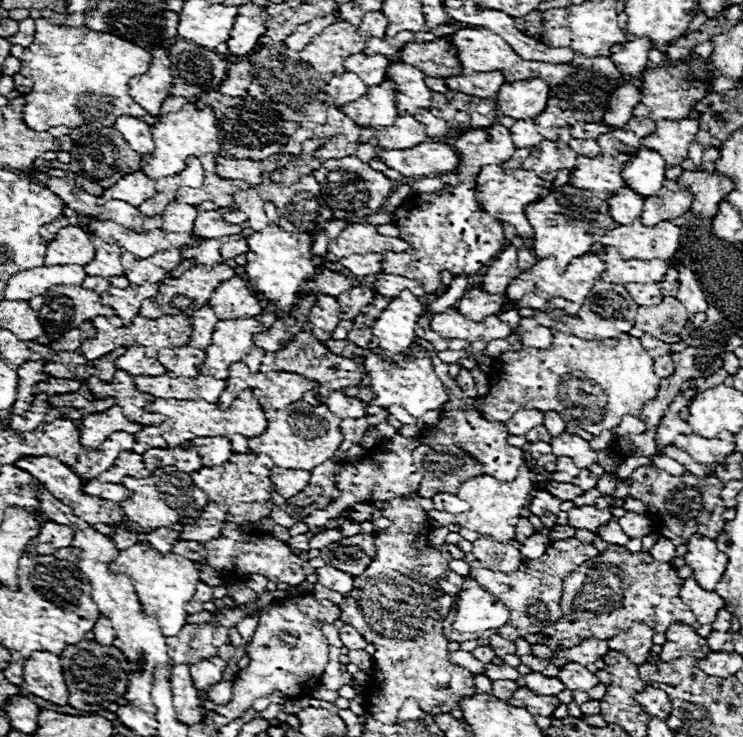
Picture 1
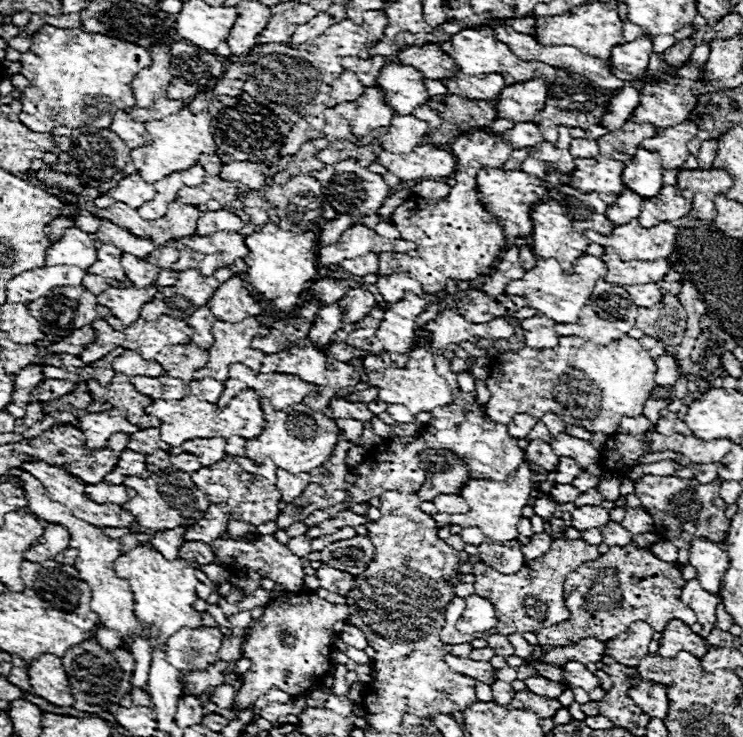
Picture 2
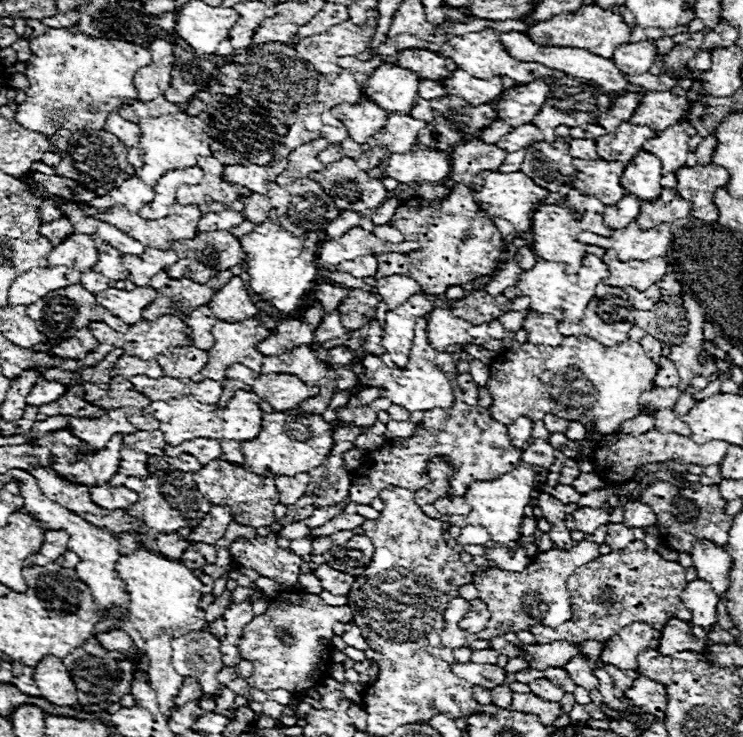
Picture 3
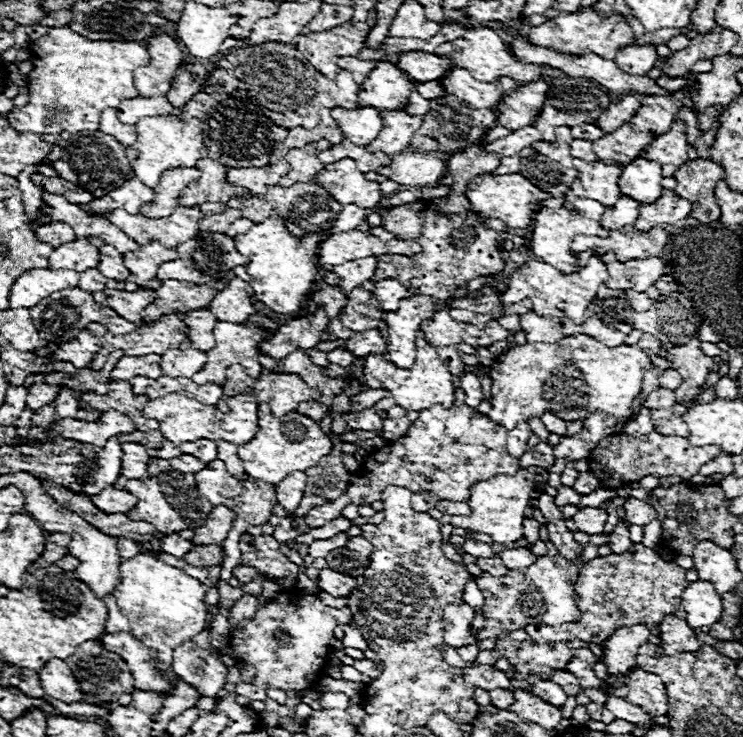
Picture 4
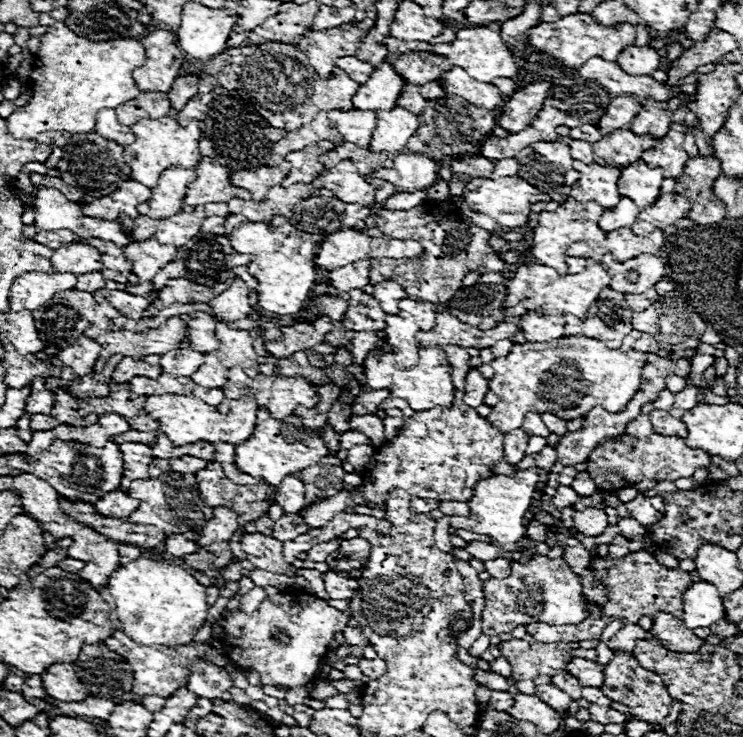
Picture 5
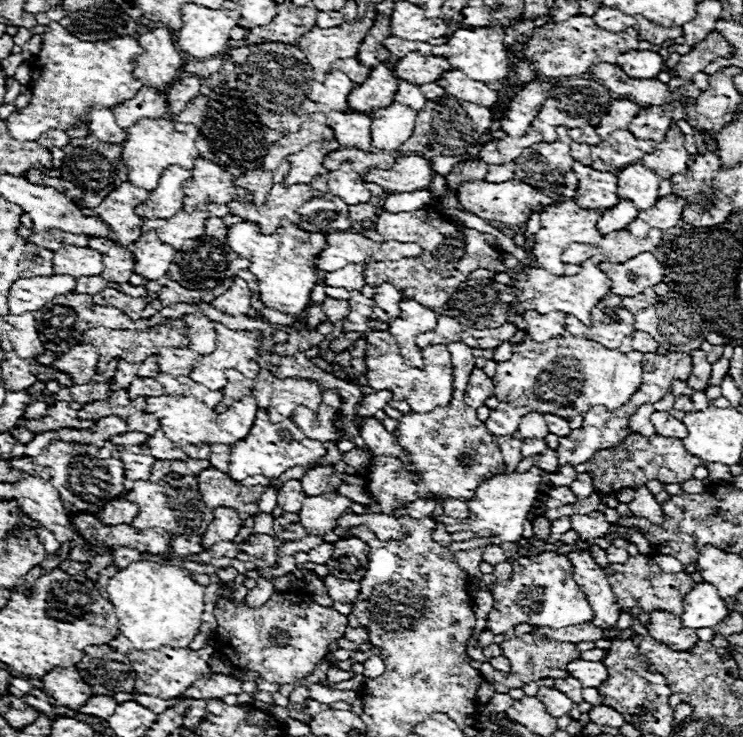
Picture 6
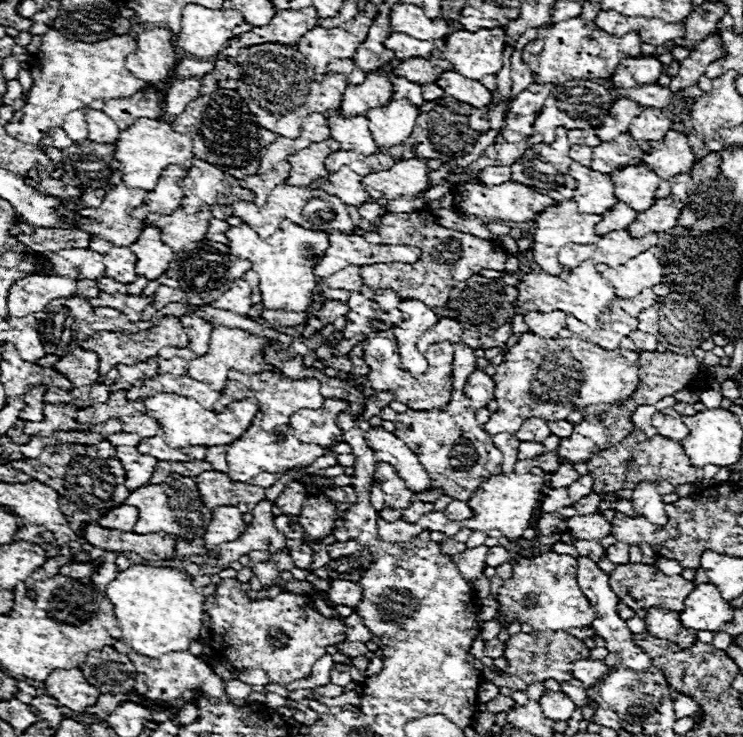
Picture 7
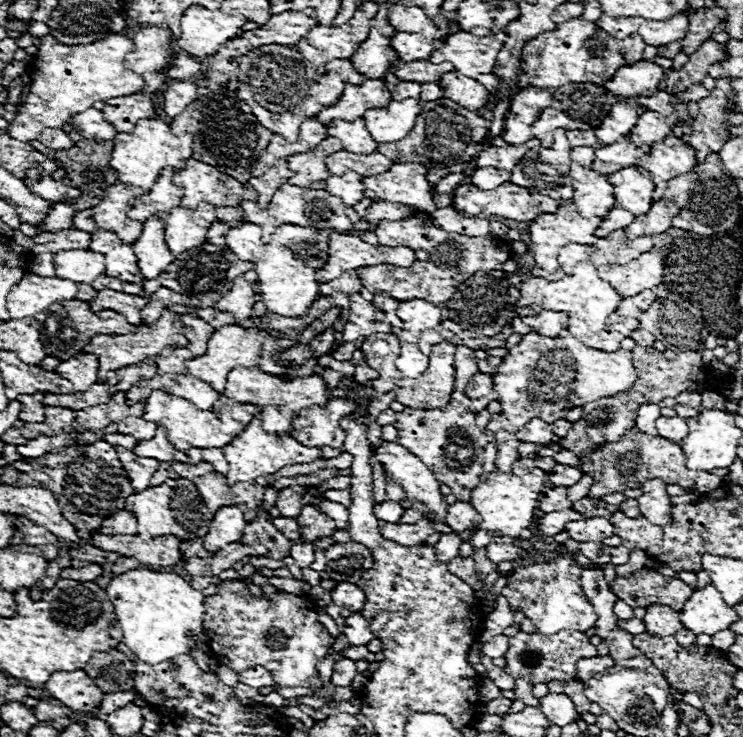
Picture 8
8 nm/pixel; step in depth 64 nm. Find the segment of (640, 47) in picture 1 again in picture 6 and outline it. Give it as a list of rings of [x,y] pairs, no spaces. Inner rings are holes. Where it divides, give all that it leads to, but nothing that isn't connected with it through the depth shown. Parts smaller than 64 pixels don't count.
[[[636,50],[636,52],[620,54],[616,64],[620,70],[624,70],[630,78],[636,78],[636,80],[656,78],[664,68],[662,58],[650,50]]]

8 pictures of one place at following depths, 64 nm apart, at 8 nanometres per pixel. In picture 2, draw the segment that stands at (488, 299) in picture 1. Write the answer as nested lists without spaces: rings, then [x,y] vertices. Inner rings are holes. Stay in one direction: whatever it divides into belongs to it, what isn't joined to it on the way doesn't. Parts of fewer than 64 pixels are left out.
[[[470,290],[462,300],[456,302],[456,310],[460,316],[464,316],[470,322],[488,322],[492,318],[500,318],[510,314],[512,302],[508,296],[500,296],[500,298],[490,298],[480,290]]]

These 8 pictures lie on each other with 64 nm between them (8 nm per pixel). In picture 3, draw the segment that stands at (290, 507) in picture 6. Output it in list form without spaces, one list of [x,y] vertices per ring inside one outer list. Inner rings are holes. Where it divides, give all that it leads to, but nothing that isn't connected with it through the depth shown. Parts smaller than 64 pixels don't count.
[[[304,472],[298,474],[298,476],[276,478],[276,490],[280,494],[280,504],[284,504],[284,506],[296,504],[296,500],[300,496],[304,496],[308,482],[310,482],[310,476],[304,474]]]

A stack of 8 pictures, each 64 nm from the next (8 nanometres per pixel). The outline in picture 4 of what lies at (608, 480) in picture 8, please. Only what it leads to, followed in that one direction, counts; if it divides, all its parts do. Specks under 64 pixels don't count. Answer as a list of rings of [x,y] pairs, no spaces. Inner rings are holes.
[[[650,432],[648,436],[634,438],[628,434],[606,436],[598,442],[598,448],[588,456],[590,472],[600,480],[604,488],[622,488],[630,482],[640,482],[644,476],[680,476],[690,480],[702,464],[718,456],[720,450],[716,446],[698,448],[682,436],[662,436],[658,432]]]

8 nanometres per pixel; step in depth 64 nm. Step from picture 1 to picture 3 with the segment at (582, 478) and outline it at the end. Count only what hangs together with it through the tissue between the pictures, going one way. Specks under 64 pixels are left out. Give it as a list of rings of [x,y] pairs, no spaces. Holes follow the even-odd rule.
[[[588,472],[588,474],[580,474],[574,482],[572,482],[572,486],[574,486],[574,490],[576,492],[580,492],[580,494],[586,494],[586,492],[590,492],[590,490],[598,490],[598,488],[604,488],[604,482],[596,476],[596,474],[592,474],[592,472]]]

